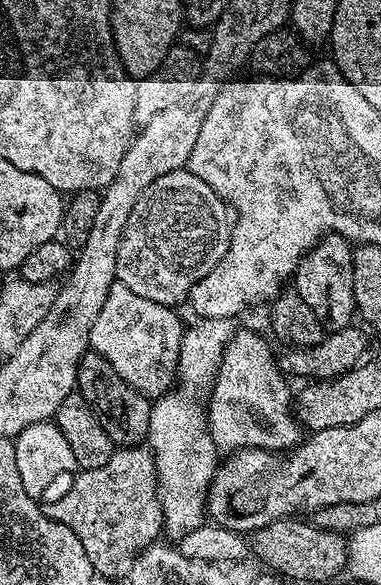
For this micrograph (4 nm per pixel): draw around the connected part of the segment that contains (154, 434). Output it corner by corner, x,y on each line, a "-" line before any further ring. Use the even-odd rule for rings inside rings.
199,319
185,329
180,342
180,354
178,355
178,370
176,380
178,385
171,388
163,396
153,401
150,409
150,421
148,422
147,447
153,454
154,465
157,468
158,497
161,499
163,529
165,535
171,541
177,542
192,530
204,522
207,491
210,489
211,478
215,474
218,465
218,449
210,432
208,419
208,397
210,386
218,376
218,367
223,354
230,341
234,339
236,331
235,321
228,320
204,320

